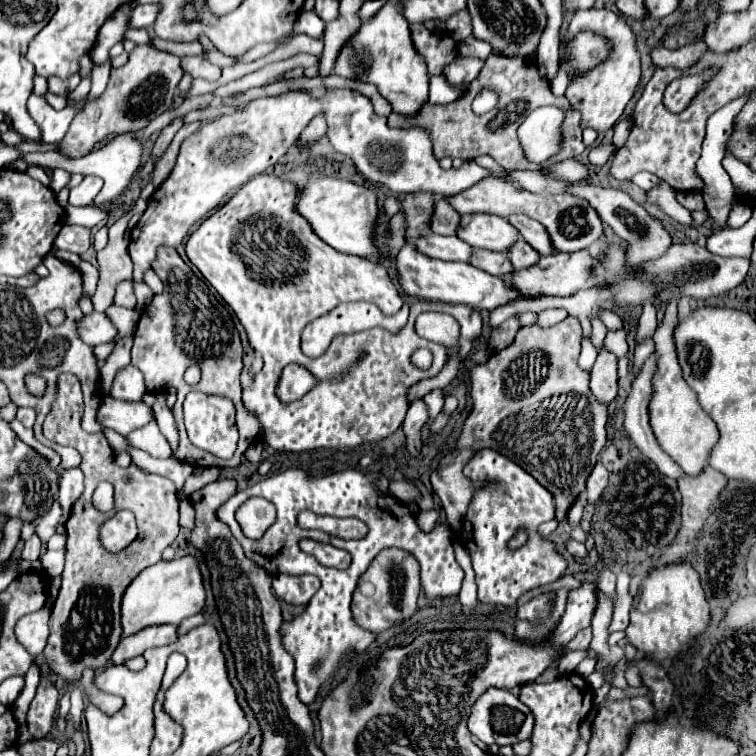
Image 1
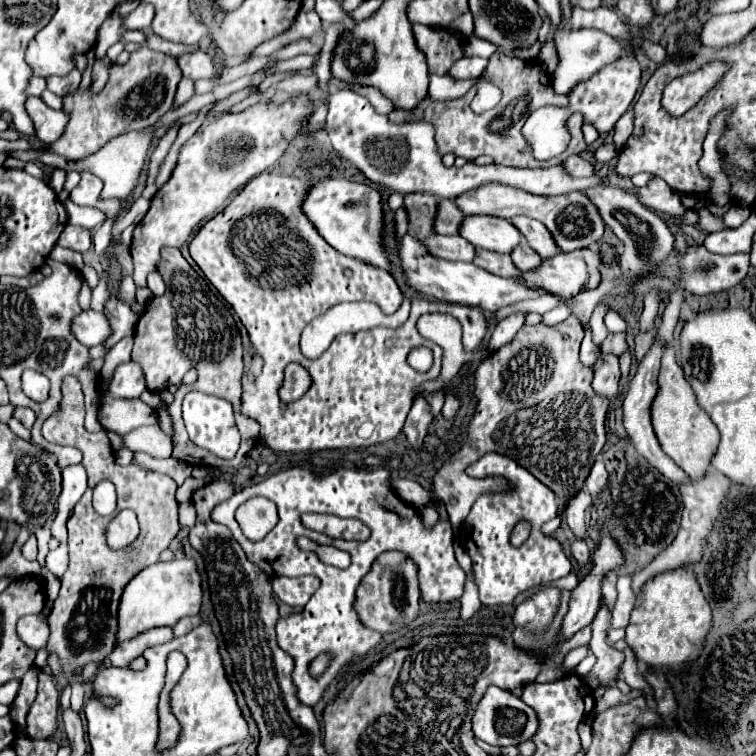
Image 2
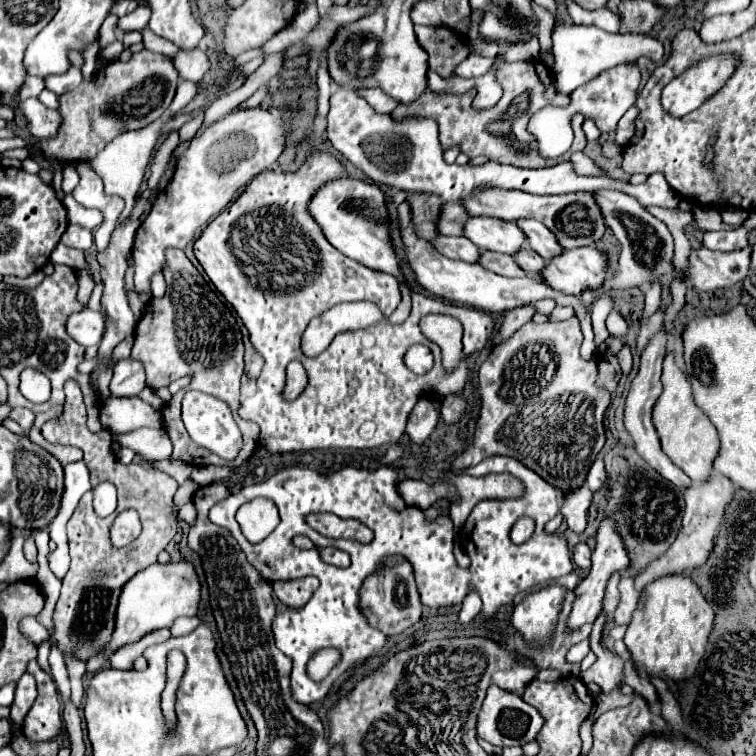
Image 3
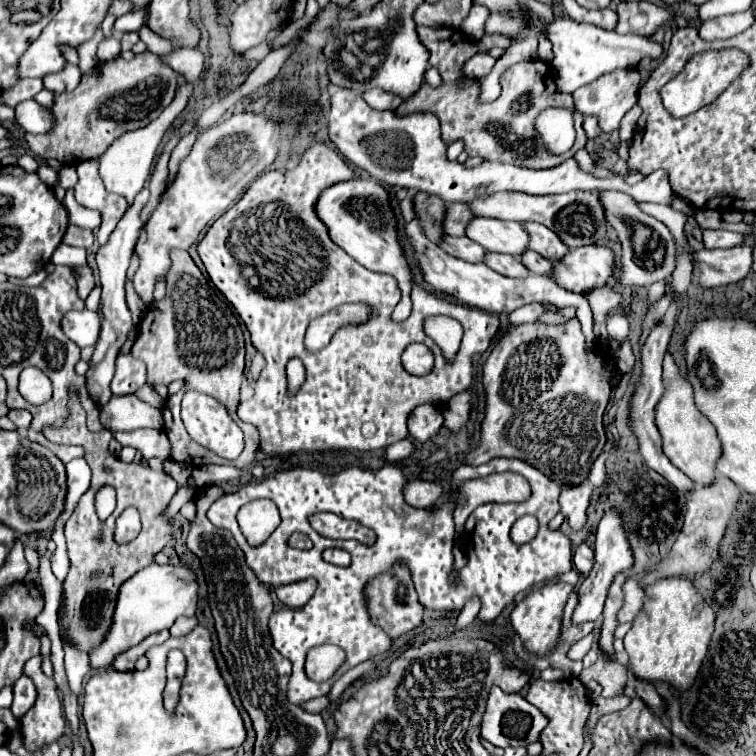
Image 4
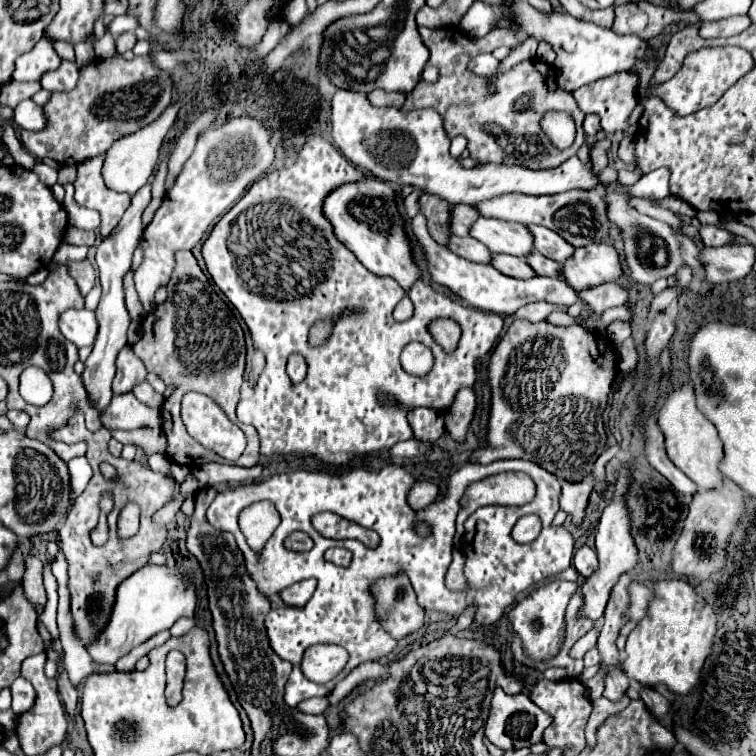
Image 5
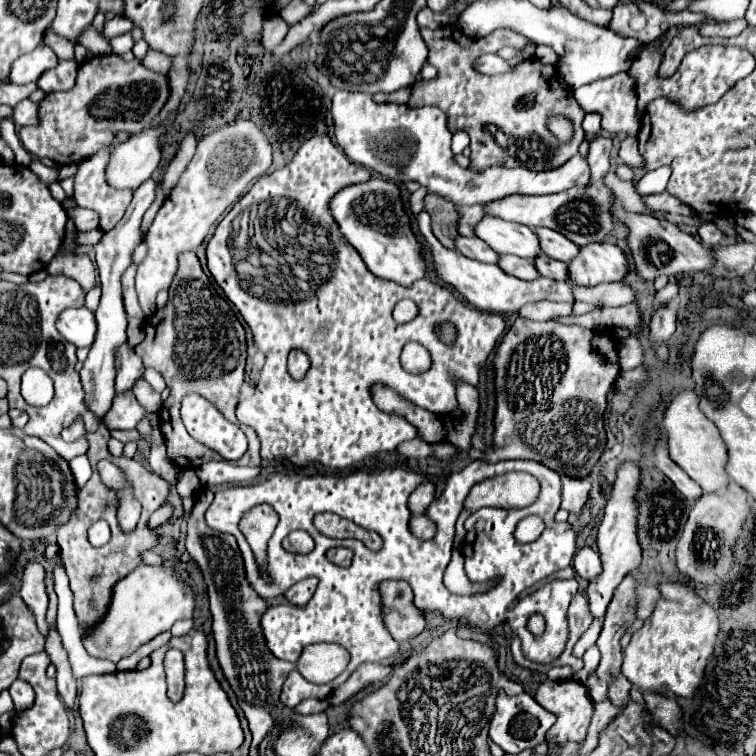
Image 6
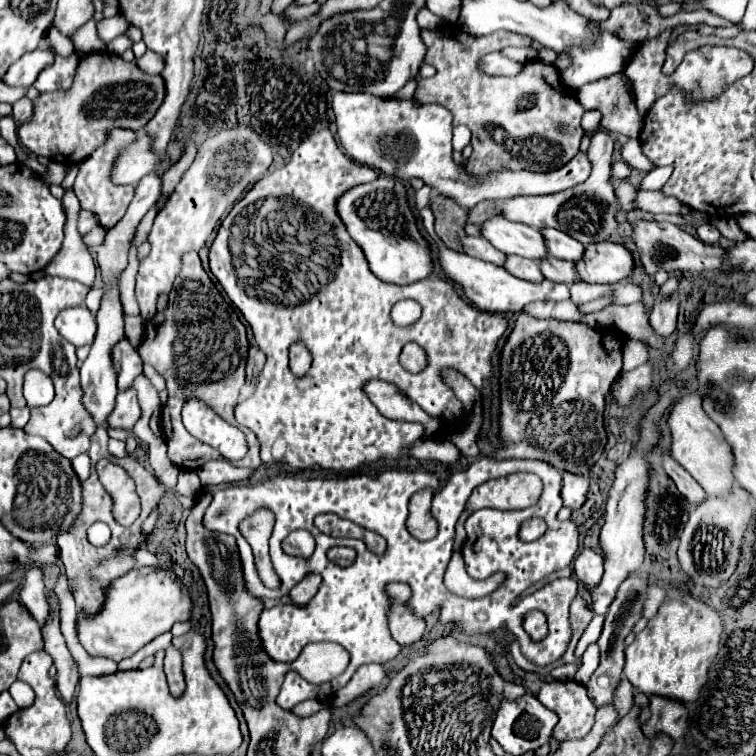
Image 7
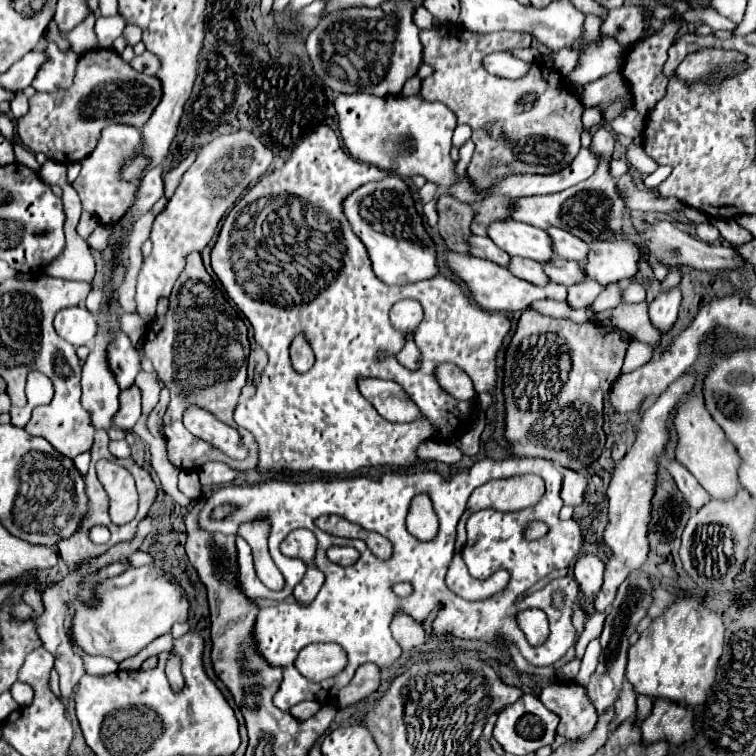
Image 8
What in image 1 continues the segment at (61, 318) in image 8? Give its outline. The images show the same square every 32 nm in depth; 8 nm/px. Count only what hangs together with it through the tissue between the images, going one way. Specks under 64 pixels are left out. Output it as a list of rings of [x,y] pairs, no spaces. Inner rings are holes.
[[[90,312],[90,314],[84,314],[82,320],[78,322],[78,336],[82,342],[90,346],[98,346],[98,344],[110,342],[116,336],[116,328],[106,314]]]

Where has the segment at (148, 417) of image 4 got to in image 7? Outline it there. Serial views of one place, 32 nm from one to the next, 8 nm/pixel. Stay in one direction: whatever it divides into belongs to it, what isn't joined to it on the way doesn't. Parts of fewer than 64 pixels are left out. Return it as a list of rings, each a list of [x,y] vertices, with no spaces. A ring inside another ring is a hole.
[[[128,388],[118,394],[116,398],[116,410],[112,412],[108,424],[112,428],[122,428],[122,430],[132,430],[136,420],[140,418],[140,404],[134,388]]]

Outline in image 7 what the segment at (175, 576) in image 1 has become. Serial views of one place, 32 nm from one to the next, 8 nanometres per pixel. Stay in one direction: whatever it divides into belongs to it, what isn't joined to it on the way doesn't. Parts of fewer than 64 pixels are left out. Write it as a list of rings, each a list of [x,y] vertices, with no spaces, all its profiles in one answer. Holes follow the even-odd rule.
[[[152,566],[132,568],[124,576],[120,576],[118,580],[112,580],[104,590],[104,598],[106,600],[104,600],[100,612],[96,612],[96,614],[82,614],[80,612],[78,614],[78,640],[90,656],[104,656],[104,658],[110,658],[116,663],[136,654],[142,646],[152,642],[156,636],[170,632],[174,622],[186,622],[190,618],[190,608],[192,608],[188,590],[180,582],[174,580],[174,574],[170,570],[152,568]]]

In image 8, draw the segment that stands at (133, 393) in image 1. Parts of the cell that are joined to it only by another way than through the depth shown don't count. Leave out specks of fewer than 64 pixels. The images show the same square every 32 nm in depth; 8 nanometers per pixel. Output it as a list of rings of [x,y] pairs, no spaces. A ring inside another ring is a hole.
[[[112,330],[112,340],[108,346],[108,366],[116,376],[120,390],[126,390],[134,384],[136,374],[140,372],[138,354],[130,338],[122,330]]]

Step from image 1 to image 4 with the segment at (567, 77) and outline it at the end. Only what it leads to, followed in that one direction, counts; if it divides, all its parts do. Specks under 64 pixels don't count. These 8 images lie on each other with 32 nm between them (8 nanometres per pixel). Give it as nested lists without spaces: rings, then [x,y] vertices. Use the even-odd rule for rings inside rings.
[[[526,8],[526,22],[528,28],[544,32],[546,38],[552,42],[556,54],[552,60],[552,68],[556,70],[556,86],[560,88],[560,92],[568,92],[568,94],[618,68],[634,68],[644,56],[658,60],[662,54],[662,46],[652,40],[644,40],[644,36],[630,36],[630,34],[620,36],[612,30],[576,22],[568,16],[564,18],[554,16],[550,24],[544,24],[530,8]]]

